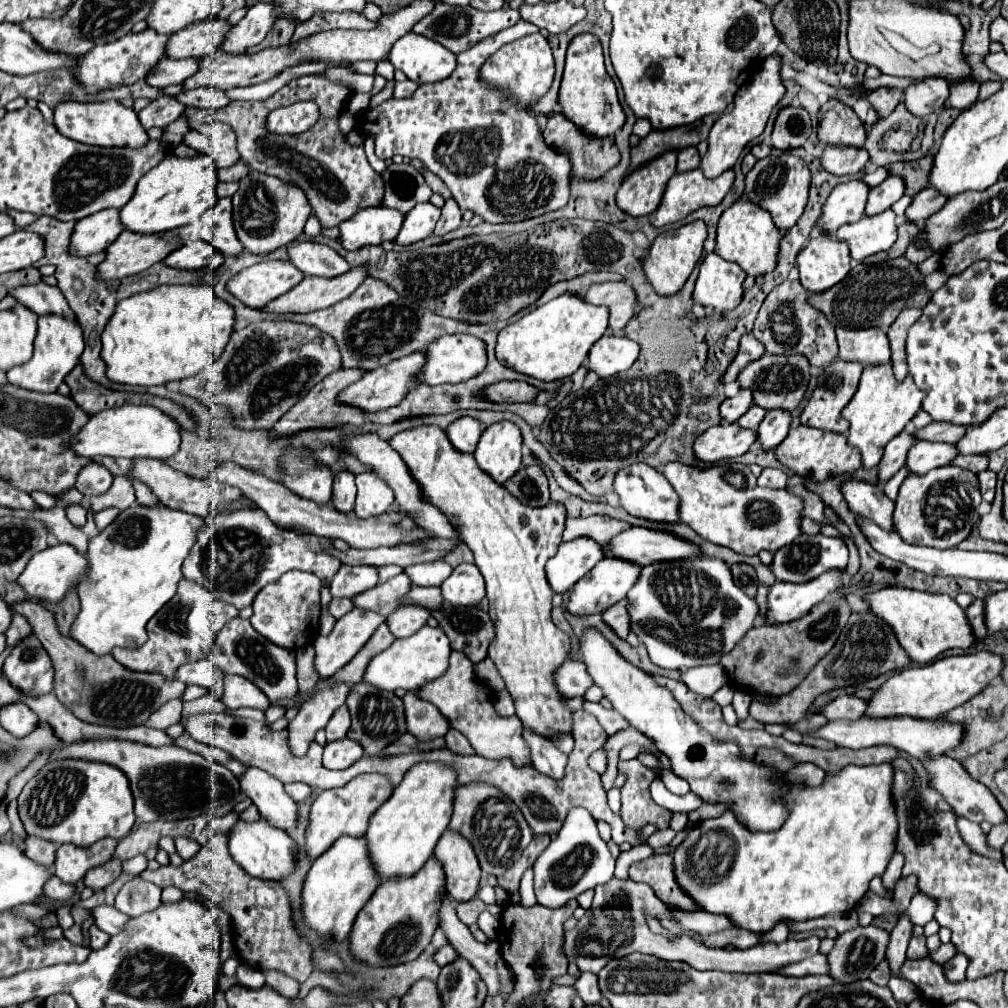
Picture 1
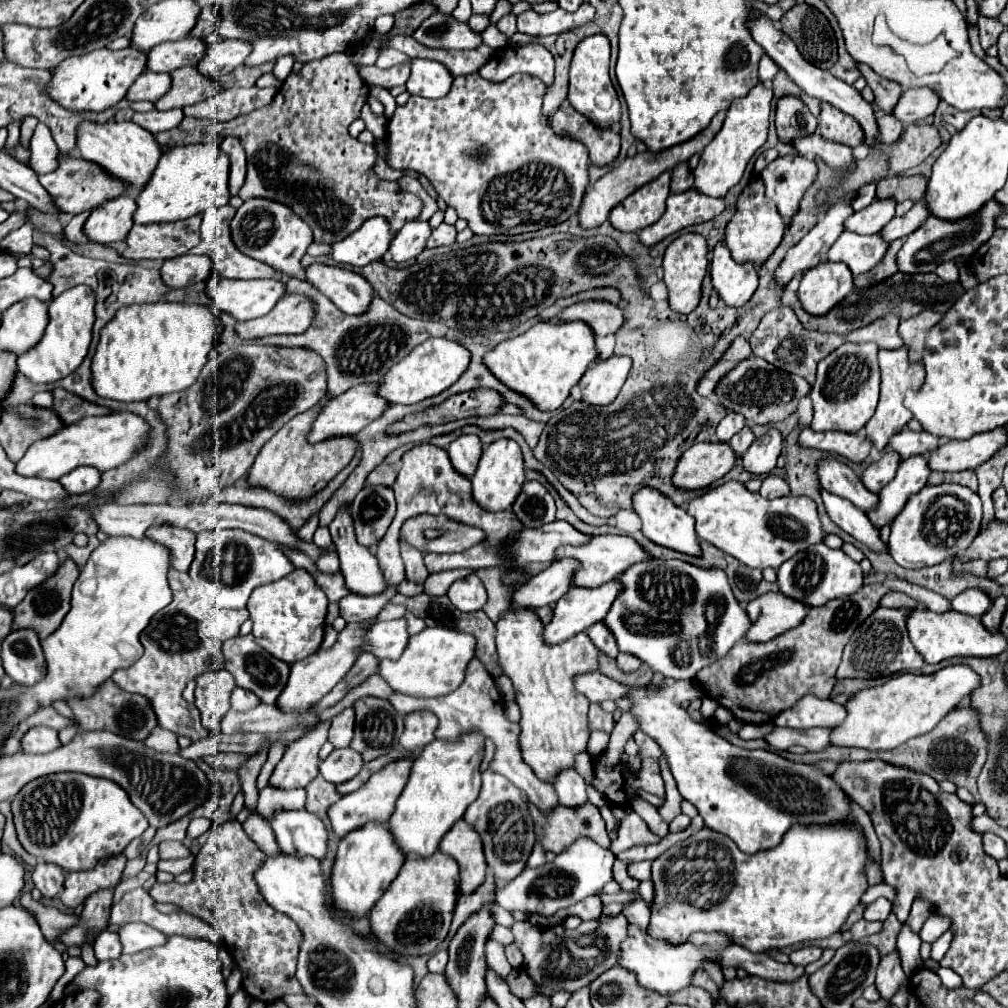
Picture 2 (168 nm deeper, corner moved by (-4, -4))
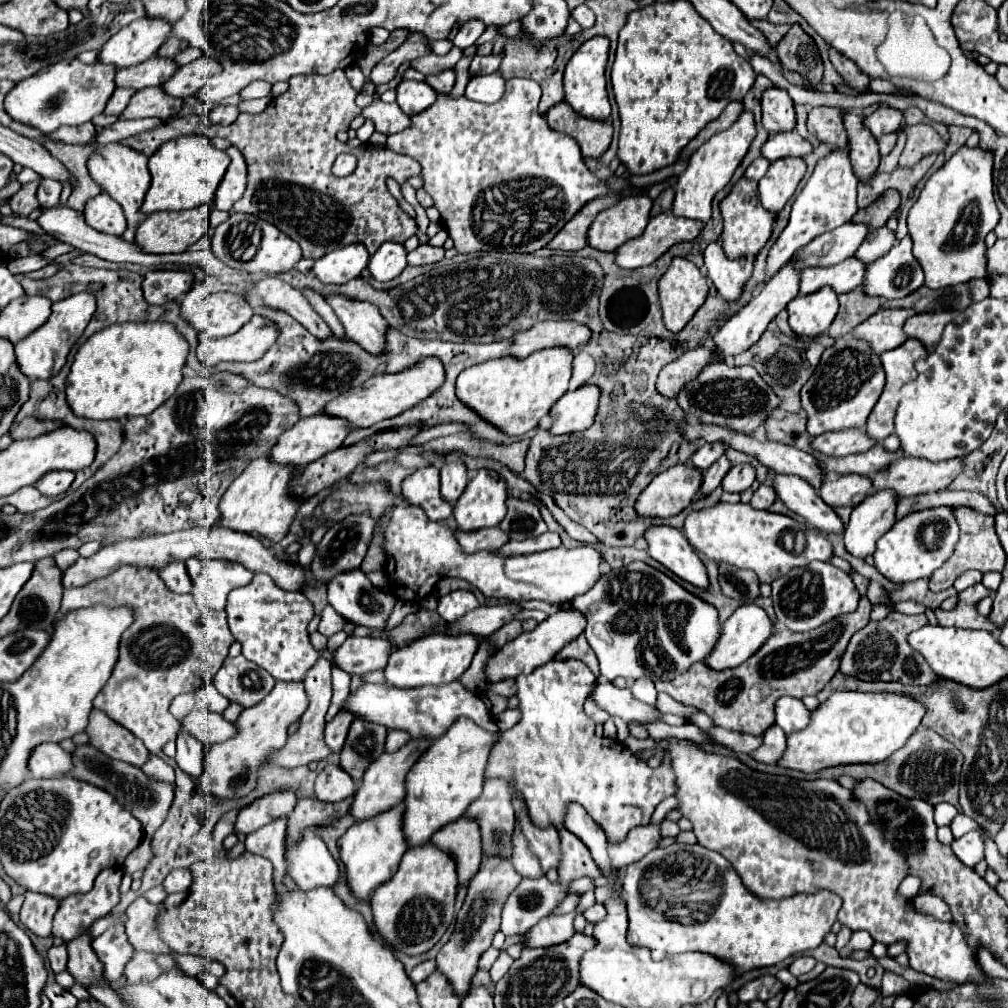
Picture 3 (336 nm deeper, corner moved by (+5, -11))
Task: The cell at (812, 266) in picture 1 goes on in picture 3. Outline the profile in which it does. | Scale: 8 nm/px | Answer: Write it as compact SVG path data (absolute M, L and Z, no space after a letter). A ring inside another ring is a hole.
M823 288L813 296L797 296L787 304L789 326L797 336L817 338L827 332L837 308L837 294L831 288Z

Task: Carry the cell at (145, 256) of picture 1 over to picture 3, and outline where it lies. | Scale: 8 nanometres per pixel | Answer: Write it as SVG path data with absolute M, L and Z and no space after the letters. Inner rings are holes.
M201 204L197 208L189 208L189 210L179 210L179 212L161 210L161 212L149 214L147 220L141 222L141 226L137 228L135 242L141 244L141 248L145 248L145 252L175 254L175 252L187 250L201 236L205 236L207 228L209 228L209 206L207 204Z

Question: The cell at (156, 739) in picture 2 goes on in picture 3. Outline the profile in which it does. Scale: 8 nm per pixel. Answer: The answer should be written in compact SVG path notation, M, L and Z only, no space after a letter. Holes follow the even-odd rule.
M149 756L149 764L145 764L143 768L145 776L157 782L165 782L165 784L175 784L175 772L171 766L167 766L161 758L157 756Z

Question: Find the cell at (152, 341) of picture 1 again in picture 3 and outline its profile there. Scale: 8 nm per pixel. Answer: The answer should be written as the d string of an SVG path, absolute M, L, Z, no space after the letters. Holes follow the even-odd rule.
M145 322L145 324L113 324L93 334L83 346L79 346L71 372L65 382L67 404L79 418L89 420L123 420L131 416L147 416L159 408L183 380L183 366L187 360L189 344L179 332L173 332L171 324Z

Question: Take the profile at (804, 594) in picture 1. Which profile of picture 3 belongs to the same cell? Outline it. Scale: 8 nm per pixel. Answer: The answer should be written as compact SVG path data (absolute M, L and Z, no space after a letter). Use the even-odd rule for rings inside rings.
M741 604L733 614L731 618L721 626L721 632L719 632L719 638L717 638L717 644L715 648L711 650L711 654L705 658L705 664L713 670L727 670L727 668L735 668L739 664L743 664L747 658L751 658L759 648L761 644L771 636L773 632L773 624L769 620L769 616L765 614L763 608L759 608L757 604Z

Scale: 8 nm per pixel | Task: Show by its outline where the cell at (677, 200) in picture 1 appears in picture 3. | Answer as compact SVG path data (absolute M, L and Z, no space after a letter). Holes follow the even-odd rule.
M671 212L659 214L649 220L645 232L617 248L617 266L635 270L653 264L673 244L691 242L699 236L703 224L695 220L677 218Z

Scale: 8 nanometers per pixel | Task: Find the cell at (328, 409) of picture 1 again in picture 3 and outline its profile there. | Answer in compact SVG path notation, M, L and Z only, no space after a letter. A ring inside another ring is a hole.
M257 458L245 472L227 488L219 502L219 526L229 528L235 532L245 532L245 534L255 534L263 540L271 540L273 544L279 542L291 522L295 512L299 510L303 500L289 500L289 476L293 476L293 468L273 468L269 460Z

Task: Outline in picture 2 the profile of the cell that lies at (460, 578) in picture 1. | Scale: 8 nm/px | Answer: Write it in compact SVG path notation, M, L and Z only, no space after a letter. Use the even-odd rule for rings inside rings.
M472 573L464 579L454 581L448 589L448 597L456 609L478 611L486 603L486 589L484 589L484 583Z

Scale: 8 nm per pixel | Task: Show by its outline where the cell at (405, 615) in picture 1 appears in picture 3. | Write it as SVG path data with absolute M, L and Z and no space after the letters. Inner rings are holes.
M347 638L335 652L325 648L321 652L333 666L341 668L347 674L367 674L379 668L385 668L389 658L391 644L379 638Z

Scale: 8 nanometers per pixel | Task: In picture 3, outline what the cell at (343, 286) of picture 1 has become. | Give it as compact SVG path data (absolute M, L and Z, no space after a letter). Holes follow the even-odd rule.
M253 316L235 334L217 340L209 338L203 342L197 350L197 360L207 368L219 362L255 362L267 352L273 340L277 340L277 330L273 324L261 316Z

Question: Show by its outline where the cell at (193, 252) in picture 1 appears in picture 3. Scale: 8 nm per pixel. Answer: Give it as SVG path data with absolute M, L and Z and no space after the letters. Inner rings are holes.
M153 270L145 274L143 296L149 304L165 304L181 298L193 286L193 276L181 270Z

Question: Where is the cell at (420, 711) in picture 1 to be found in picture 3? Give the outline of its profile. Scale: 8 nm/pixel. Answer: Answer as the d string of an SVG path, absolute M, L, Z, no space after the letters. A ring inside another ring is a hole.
M387 732L385 740L385 752L397 752L401 746L405 746L411 740L409 734L405 732Z

